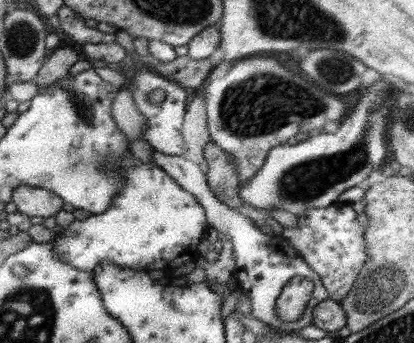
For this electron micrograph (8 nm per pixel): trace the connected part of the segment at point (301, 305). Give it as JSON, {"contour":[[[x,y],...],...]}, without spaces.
{"contour":[[[295,276],[282,289],[275,303],[275,313],[283,321],[297,321],[304,313],[312,297],[314,283],[311,280]]]}

